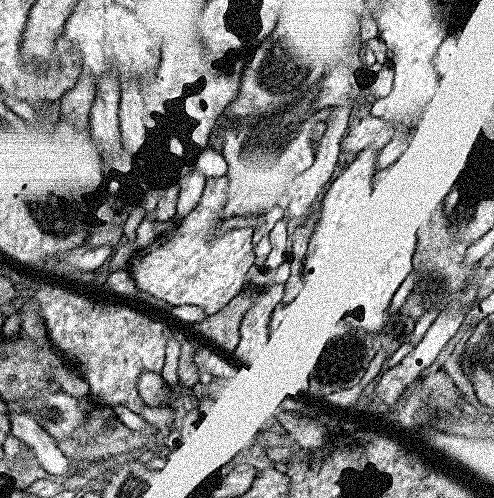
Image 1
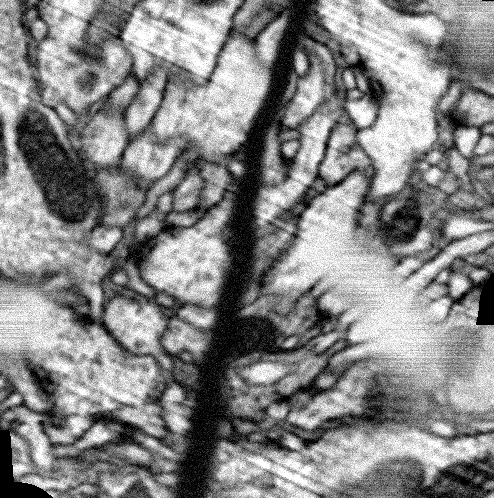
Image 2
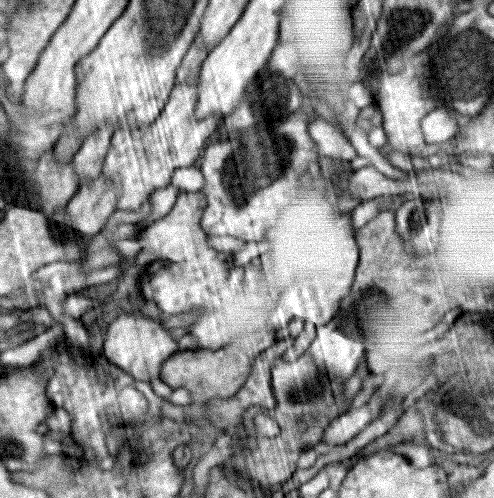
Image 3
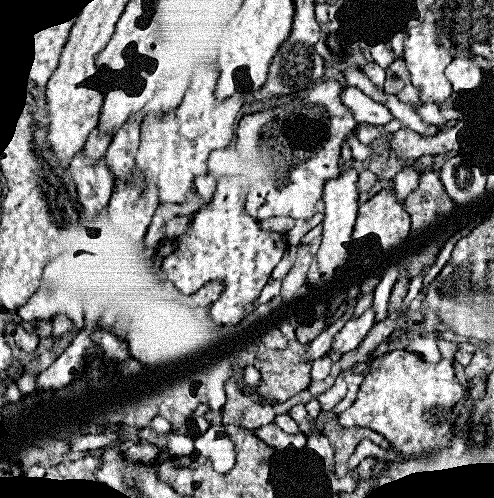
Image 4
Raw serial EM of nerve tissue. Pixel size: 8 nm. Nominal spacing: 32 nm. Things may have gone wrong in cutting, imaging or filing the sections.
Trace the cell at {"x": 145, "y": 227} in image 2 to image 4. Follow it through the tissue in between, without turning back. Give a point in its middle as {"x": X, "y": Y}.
{"x": 179, "y": 226}

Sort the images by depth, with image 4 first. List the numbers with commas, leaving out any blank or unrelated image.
4, 3, 1, 2

